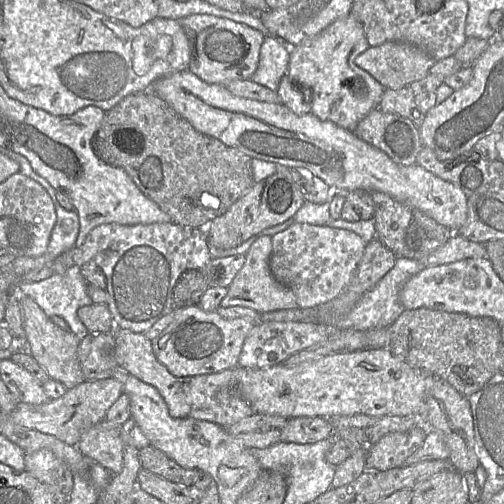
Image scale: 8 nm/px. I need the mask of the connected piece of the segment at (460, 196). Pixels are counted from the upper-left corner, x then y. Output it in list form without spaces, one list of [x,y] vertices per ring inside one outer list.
[[[188,70],[161,77],[150,88],[197,131],[214,137],[251,158],[273,162],[287,168],[306,168],[321,178],[334,192],[349,193],[355,190],[383,192],[403,204],[420,210],[454,233],[466,222],[468,197],[459,187],[418,164],[404,166],[394,162],[384,151],[363,141],[355,132],[342,128],[332,121],[320,120],[311,112],[297,115],[282,103],[268,103],[235,96],[225,86],[209,84]]]

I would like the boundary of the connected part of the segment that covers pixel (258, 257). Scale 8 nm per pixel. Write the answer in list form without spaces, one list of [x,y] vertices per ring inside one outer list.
[[[259,237],[245,254],[245,263],[228,286],[226,296],[221,300],[220,307],[242,306],[255,310],[257,313],[297,308],[294,292],[279,283],[272,275],[269,259],[272,252],[272,237]]]

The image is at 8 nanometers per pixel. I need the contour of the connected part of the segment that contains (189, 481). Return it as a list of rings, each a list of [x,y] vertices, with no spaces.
[[[148,444],[139,450],[141,467],[171,482],[192,487],[199,477],[199,470],[185,469],[164,452]]]

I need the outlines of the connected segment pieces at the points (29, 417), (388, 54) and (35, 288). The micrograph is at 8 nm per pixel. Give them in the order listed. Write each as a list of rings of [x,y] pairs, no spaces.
[[[113,376],[93,381],[84,381],[57,399],[39,405],[18,402],[12,412],[14,422],[27,429],[50,434],[69,445],[77,445],[82,434],[105,418],[106,412],[124,393],[123,384]]]
[[[386,42],[370,46],[355,58],[355,64],[370,73],[386,89],[400,89],[425,78],[435,60],[420,48],[403,42]]]
[[[74,265],[64,274],[54,273],[41,281],[22,283],[21,293],[33,299],[48,317],[62,317],[71,332],[85,336],[88,330],[78,317],[78,310],[93,303],[87,285],[79,265]]]

